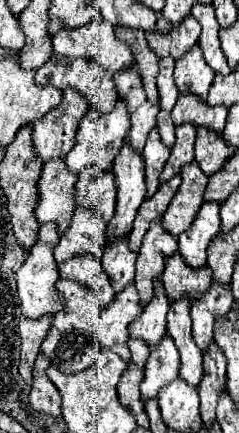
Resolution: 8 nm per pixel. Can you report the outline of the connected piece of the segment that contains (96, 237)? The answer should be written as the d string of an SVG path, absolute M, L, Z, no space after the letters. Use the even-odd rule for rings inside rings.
M76 209L70 221L70 227L64 231L58 247L54 249L56 263L62 265L64 261L86 255L86 253L100 253L106 243L106 223L98 213L90 213L90 209Z

